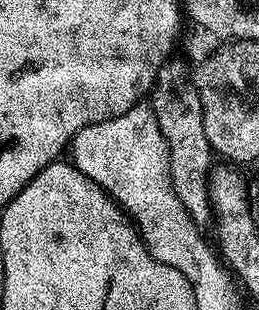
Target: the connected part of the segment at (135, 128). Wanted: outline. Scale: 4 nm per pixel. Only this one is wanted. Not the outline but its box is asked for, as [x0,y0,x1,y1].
[71,104,184,260]

